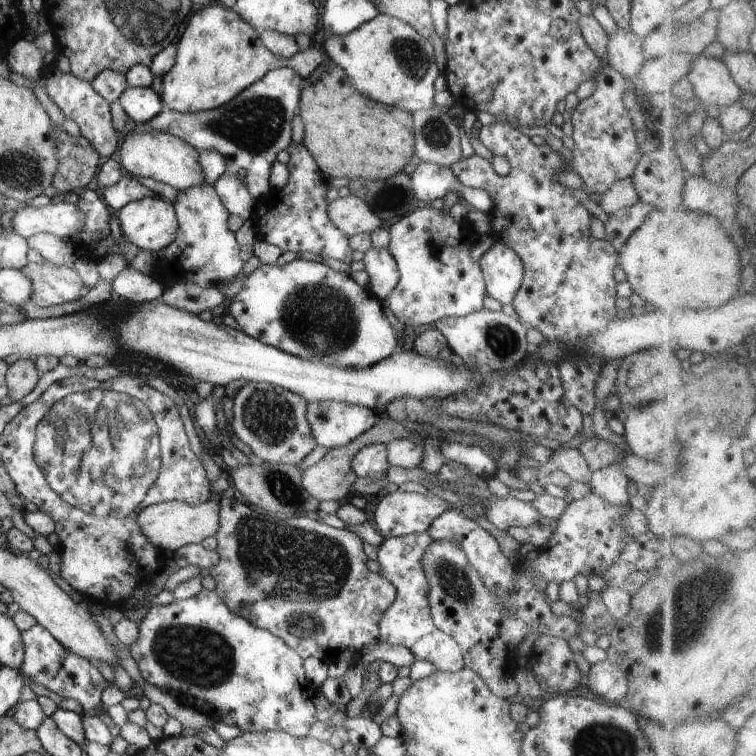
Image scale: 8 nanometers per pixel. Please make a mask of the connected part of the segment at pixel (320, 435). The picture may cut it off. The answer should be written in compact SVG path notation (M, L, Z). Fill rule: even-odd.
M322 400L307 402L306 420L316 444L330 450L355 440L380 419L371 408Z

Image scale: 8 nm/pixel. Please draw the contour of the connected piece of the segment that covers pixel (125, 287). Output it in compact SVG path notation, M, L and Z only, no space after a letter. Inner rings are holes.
M127 267L112 280L112 294L132 302L152 302L162 298L163 286L136 268Z

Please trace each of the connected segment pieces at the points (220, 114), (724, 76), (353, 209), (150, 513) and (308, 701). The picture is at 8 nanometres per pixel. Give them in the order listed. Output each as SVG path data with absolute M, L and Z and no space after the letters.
M288 67L272 68L260 80L240 92L239 96L234 96L233 100L219 108L199 112L164 110L149 122L144 123L144 128L168 132L168 134L184 140L199 152L202 150L220 152L224 156L227 172L240 176L242 184L250 192L250 196L258 202L272 191L269 178L274 162L277 160L277 154L292 143L292 121L299 112L302 84L303 78L295 70Z
M709 54L694 55L694 68L689 75L701 106L728 106L742 100L744 90L732 76L724 61Z
M354 194L332 200L326 212L332 224L349 238L361 233L369 234L376 228L386 226L380 216Z
M208 500L203 504L190 504L178 501L167 501L144 508L136 518L142 534L156 544L162 551L176 552L191 543L202 543L206 538L216 535L220 528L218 504Z
M203 589L199 594L186 599L175 599L170 604L155 605L148 610L148 614L138 620L138 628L140 628L140 636L138 640L132 642L128 651L130 659L133 661L133 666L130 668L136 683L145 682L152 684L152 687L160 688L166 694L170 694L178 703L196 708L202 714L206 714L214 721L221 721L229 726L236 726L243 733L255 732L282 732L296 736L296 738L304 738L309 735L310 727L317 722L315 714L317 712L314 700L318 696L319 688L313 687L306 679L303 668L303 659L292 648L288 647L284 640L272 635L268 630L257 628L255 625L249 624L242 616L236 616L235 613L228 610L228 606L216 595L215 591Z

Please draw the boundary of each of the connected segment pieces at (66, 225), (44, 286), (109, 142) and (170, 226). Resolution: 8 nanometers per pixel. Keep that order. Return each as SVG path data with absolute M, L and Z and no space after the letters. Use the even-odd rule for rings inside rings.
M31 202L21 204L12 216L15 233L28 239L39 233L49 233L61 238L73 239L84 228L86 214L75 203L58 203L36 208Z
M43 260L38 264L29 263L20 272L32 280L31 300L43 308L74 302L89 292L89 287L72 266L54 265Z
M56 59L43 65L41 78L46 82L45 87L48 97L53 99L66 118L78 125L81 136L94 146L98 155L103 160L110 159L112 156L116 157L122 136L116 136L114 131L108 100L104 100L98 92L95 92L90 82L80 80L80 78L76 78L70 72L65 73L58 69Z
M146 196L142 200L126 204L115 213L122 236L130 244L134 244L134 246L142 248L146 252L161 255L163 250L166 250L170 244L173 244L176 238L179 225L174 208L172 208L172 204L164 201L161 197Z

